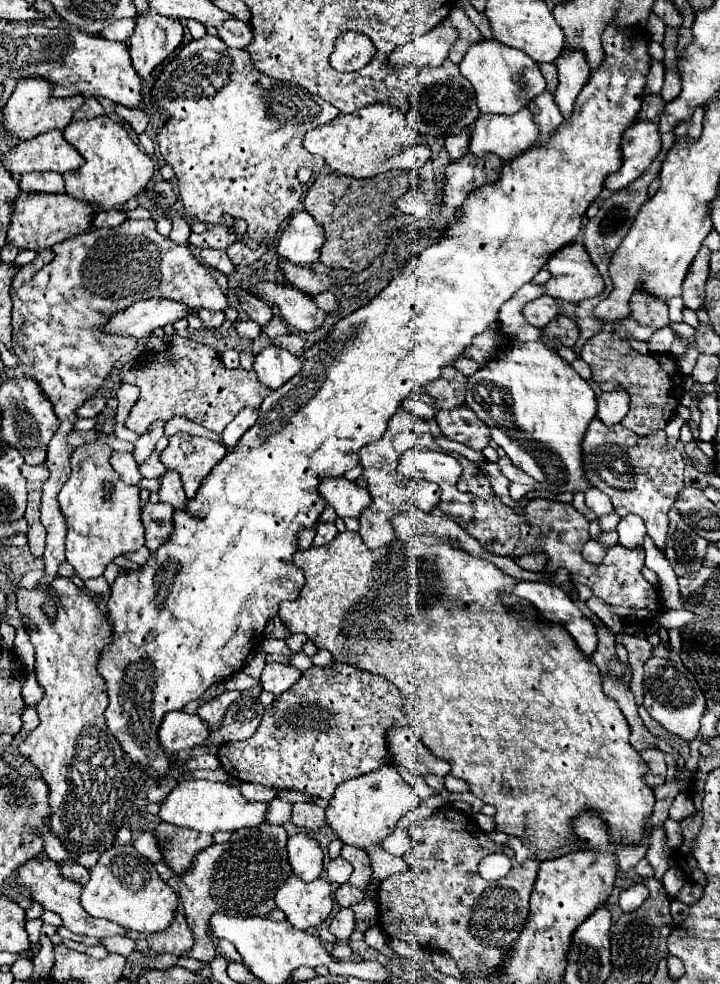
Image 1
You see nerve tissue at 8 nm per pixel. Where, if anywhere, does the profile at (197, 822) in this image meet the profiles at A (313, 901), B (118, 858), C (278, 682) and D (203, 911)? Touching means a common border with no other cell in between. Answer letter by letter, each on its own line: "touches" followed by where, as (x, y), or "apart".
A: apart
B: apart
C: apart
D: touches (249, 827)

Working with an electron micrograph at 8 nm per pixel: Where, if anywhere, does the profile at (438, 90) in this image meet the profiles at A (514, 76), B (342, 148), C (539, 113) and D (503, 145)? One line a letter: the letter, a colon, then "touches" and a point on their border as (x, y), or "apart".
A: touches (471, 87)
B: touches (413, 128)
C: apart
D: touches (474, 121)

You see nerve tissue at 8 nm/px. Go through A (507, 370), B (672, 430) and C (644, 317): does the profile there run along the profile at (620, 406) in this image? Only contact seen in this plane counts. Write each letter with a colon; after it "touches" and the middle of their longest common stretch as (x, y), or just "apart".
A: touches (596, 408)
B: apart
C: apart

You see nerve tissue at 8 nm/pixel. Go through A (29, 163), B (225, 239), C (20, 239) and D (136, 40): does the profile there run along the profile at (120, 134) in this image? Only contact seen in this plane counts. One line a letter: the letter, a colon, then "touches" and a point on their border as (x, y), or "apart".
A: touches (77, 151)
B: apart
C: touches (82, 200)
D: apart

